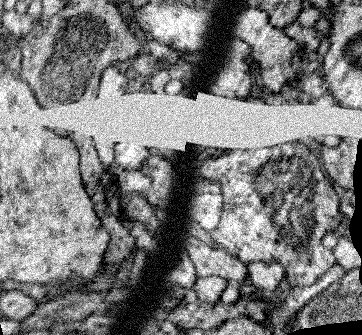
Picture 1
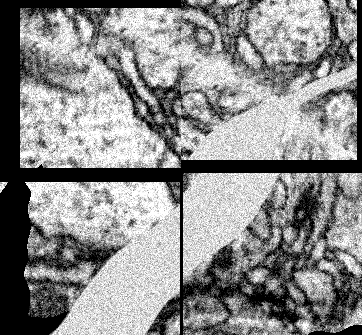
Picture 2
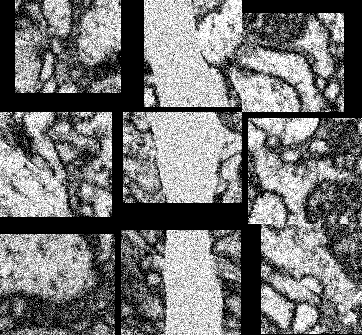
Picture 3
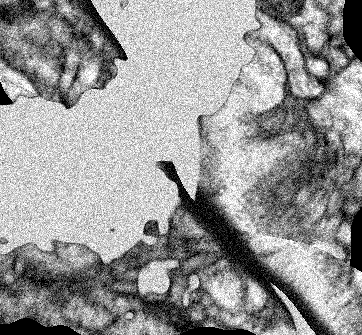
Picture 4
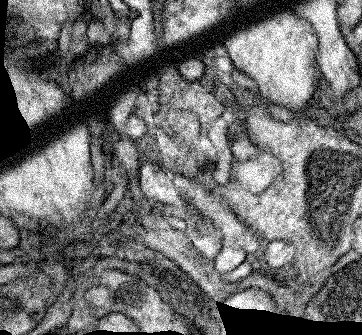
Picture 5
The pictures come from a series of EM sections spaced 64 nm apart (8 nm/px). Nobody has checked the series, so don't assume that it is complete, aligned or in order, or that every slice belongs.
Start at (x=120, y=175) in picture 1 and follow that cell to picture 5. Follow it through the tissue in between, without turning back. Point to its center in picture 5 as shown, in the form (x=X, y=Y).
(x=137, y=130)

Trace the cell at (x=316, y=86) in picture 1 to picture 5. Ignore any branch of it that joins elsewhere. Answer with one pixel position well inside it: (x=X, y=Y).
(x=361, y=121)

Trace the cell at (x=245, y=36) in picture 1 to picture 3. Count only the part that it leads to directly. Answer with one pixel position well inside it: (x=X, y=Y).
(x=293, y=69)

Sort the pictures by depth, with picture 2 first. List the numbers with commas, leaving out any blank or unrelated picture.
2, 4, 3, 5, 1

